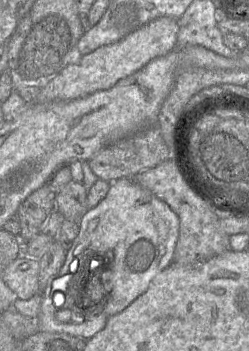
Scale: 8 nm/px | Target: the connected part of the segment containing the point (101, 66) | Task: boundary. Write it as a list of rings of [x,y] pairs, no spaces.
[[[160,17],[137,28],[117,43],[99,47],[83,55],[78,64],[67,64],[41,87],[36,104],[48,104],[53,101],[74,100],[96,91],[106,90],[118,81],[134,74],[151,60],[166,55],[177,47],[179,33],[178,20]]]

